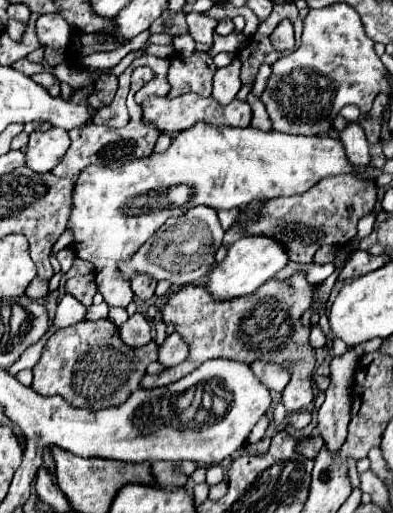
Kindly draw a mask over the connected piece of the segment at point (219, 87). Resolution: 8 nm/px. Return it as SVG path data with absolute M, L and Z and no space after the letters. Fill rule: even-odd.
M234 57L234 61L228 67L216 69L212 97L218 103L228 105L236 97L240 87L242 87L242 81L240 81L240 61L238 61L238 57Z

